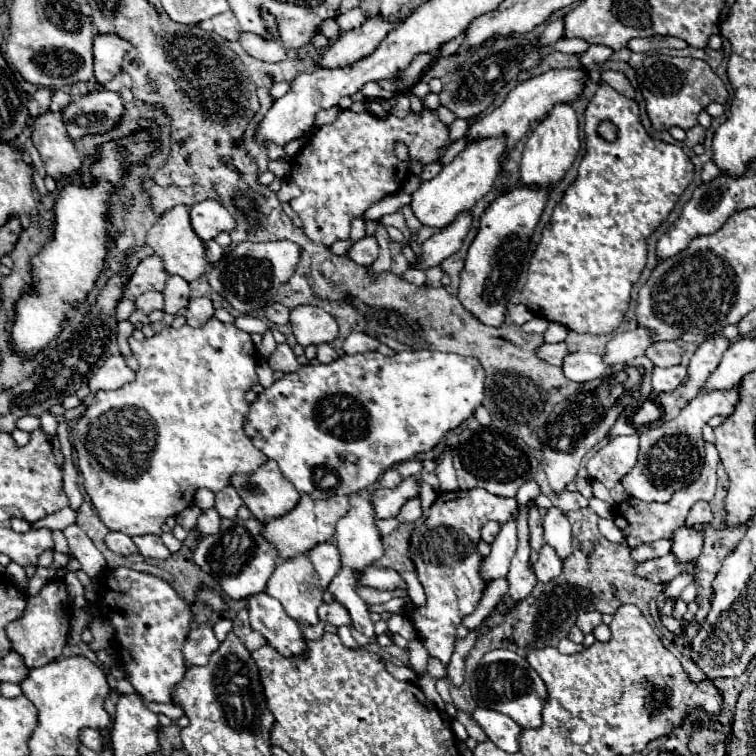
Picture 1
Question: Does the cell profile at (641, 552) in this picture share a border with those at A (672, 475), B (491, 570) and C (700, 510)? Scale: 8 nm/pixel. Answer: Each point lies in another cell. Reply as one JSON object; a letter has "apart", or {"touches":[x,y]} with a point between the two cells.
{"A":"apart","B":"apart","C":"apart"}

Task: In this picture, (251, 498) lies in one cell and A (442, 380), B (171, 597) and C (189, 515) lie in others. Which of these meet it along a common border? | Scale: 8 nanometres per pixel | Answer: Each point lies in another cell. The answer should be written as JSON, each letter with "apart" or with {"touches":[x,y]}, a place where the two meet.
{"A":{"touches":[285,476]},"B":"apart","C":"apart"}

